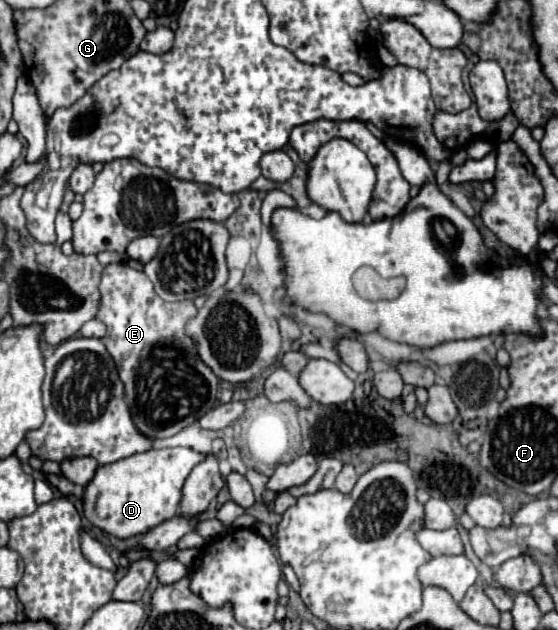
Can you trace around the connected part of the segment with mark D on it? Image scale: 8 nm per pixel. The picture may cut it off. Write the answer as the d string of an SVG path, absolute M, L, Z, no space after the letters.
M151 448L121 462L101 466L83 494L87 520L117 538L149 532L153 526L177 514L183 482L203 458L205 454L191 448Z

